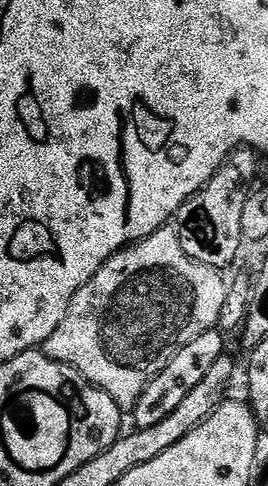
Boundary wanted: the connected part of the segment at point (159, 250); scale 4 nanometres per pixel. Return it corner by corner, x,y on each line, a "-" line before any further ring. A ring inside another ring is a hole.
174,227
158,228
153,235
109,257
105,266
93,274
91,281
77,290
61,326
57,326
57,330
53,330
51,337
41,345
42,351
57,362
73,366
73,370
81,373
88,382
103,388
119,408
134,409
145,386
149,386
149,382
157,378
169,362
173,362
177,350
189,346
197,334
210,332
218,325
229,287
223,276
220,269
189,258
189,254
181,250

